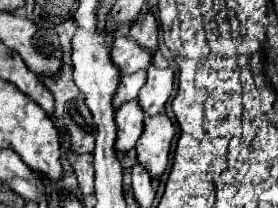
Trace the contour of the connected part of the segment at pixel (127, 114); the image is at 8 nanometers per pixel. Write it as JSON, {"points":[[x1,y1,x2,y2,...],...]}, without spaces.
{"points":[[137,99,123,103,117,113,115,113,115,121,117,121,117,143,115,149,127,153,131,147,135,147,137,139,143,133,143,117,145,113,141,111]]}

